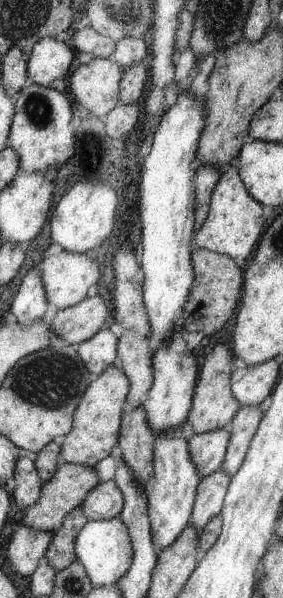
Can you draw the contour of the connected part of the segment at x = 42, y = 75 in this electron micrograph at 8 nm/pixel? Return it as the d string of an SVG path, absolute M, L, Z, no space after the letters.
M56 38L39 40L27 60L31 82L47 88L53 81L63 79L71 68L73 55L70 45Z

